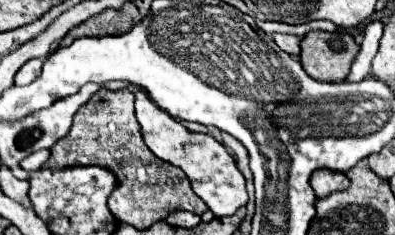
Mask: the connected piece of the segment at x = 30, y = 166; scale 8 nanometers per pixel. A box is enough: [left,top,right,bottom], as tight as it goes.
[21,149,49,171]

